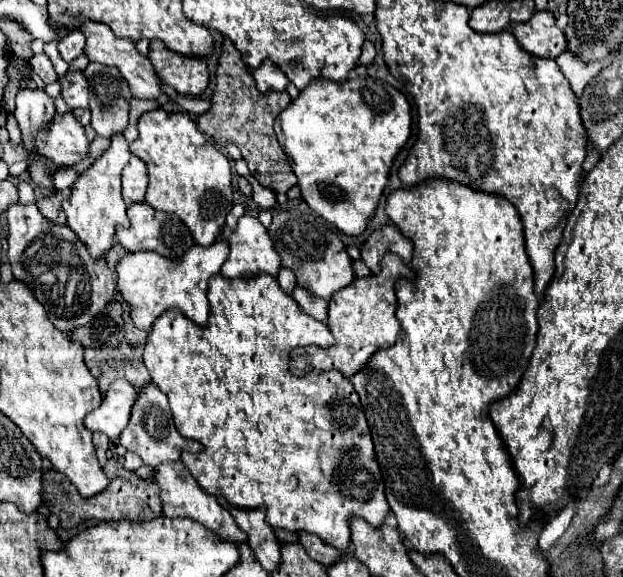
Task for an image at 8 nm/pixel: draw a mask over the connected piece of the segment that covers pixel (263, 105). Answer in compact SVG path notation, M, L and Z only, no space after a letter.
M223 37L221 57L219 57L215 75L217 75L217 83L215 83L213 97L211 97L213 107L211 111L199 117L197 121L199 129L211 135L221 147L225 147L227 143L235 143L241 149L241 155L249 165L249 173L263 187L269 187L279 193L289 191L293 185L297 185L297 177L273 133L273 123L277 115L281 113L281 97L283 97L283 107L287 107L291 103L289 95L285 91L283 93L271 91L271 93L261 95L255 89L253 75L249 73L247 65L241 61L239 51L231 45L231 39L227 37Z

